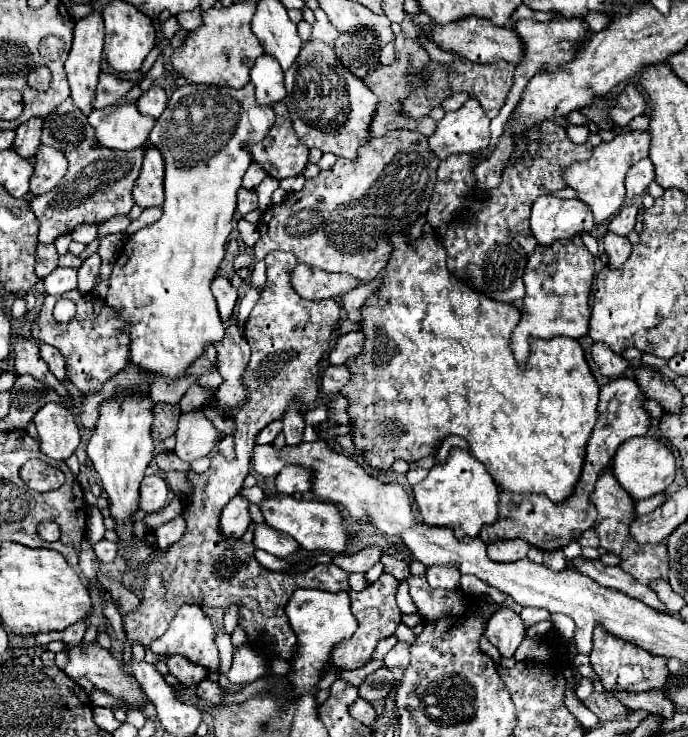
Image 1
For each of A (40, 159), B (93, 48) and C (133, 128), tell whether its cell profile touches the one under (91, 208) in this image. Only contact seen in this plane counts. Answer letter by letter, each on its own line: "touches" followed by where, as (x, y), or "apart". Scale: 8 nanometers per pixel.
A: touches (66, 169)
B: touches (77, 107)
C: touches (104, 145)

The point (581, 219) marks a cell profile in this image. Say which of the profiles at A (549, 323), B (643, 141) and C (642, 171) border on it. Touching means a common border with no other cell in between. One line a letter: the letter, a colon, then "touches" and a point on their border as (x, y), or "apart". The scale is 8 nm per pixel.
A: touches (558, 239)
B: touches (589, 209)
C: apart

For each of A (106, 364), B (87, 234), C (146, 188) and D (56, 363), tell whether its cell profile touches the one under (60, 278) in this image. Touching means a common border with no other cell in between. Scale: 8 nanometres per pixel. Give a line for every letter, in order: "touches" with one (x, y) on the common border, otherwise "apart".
A: touches (63, 294)
B: apart
C: apart
D: apart

